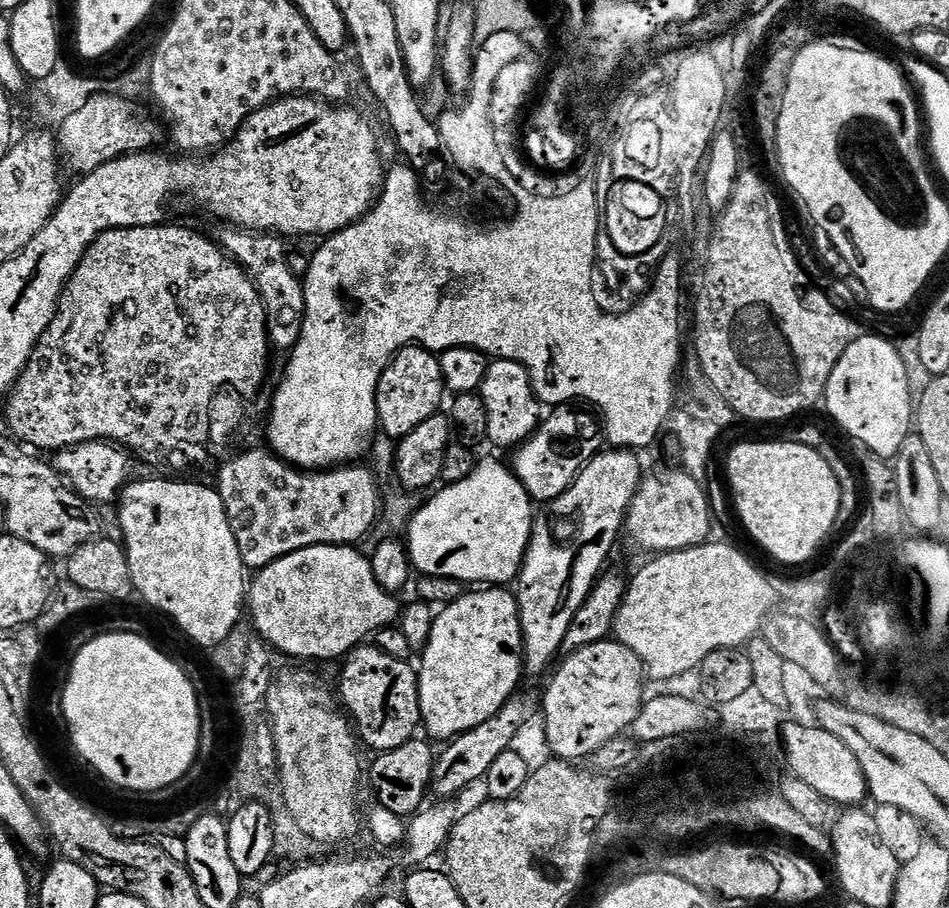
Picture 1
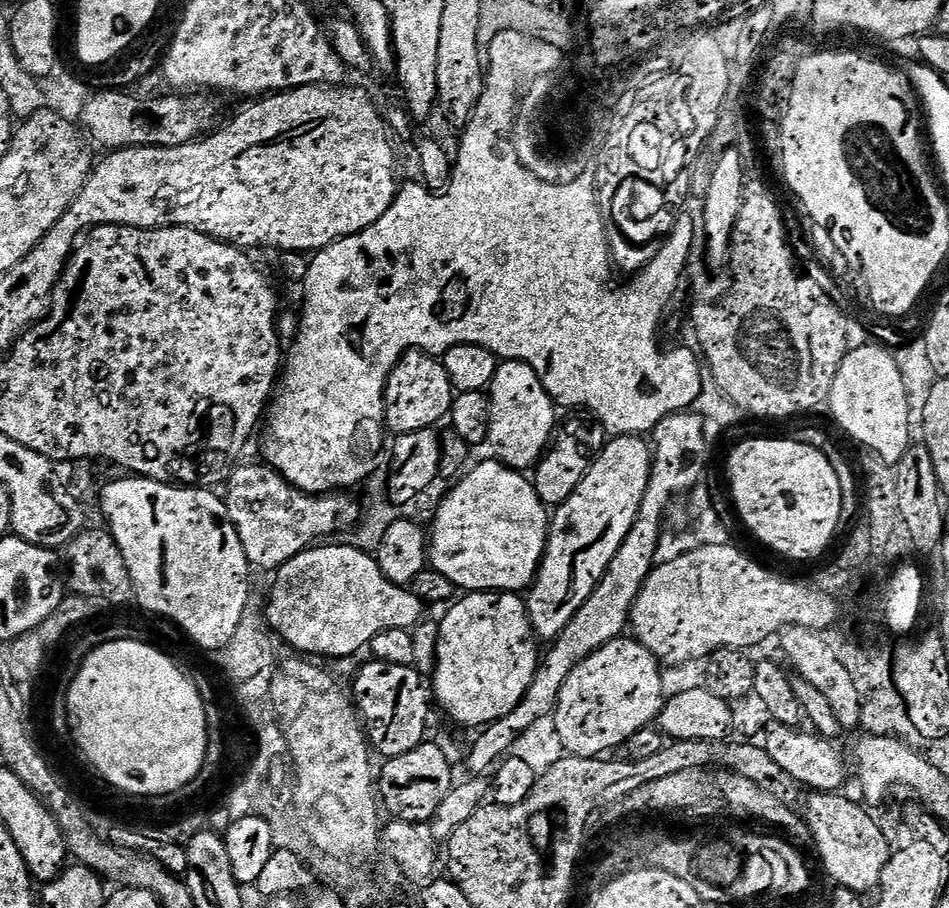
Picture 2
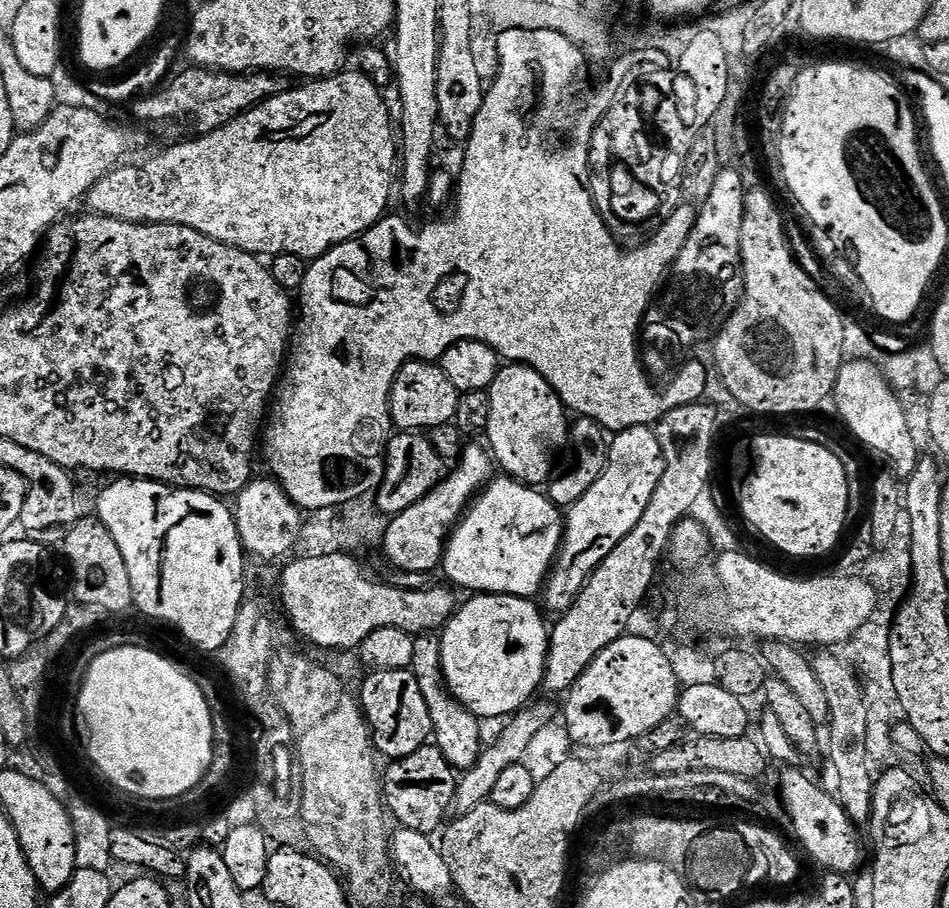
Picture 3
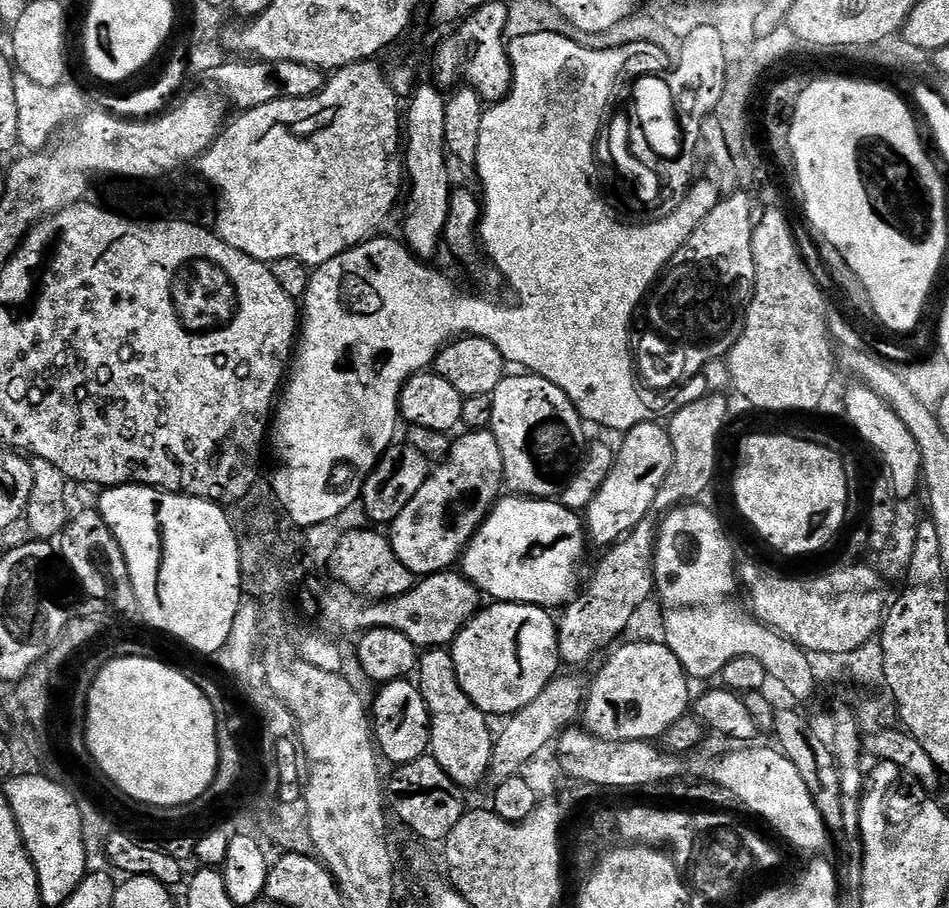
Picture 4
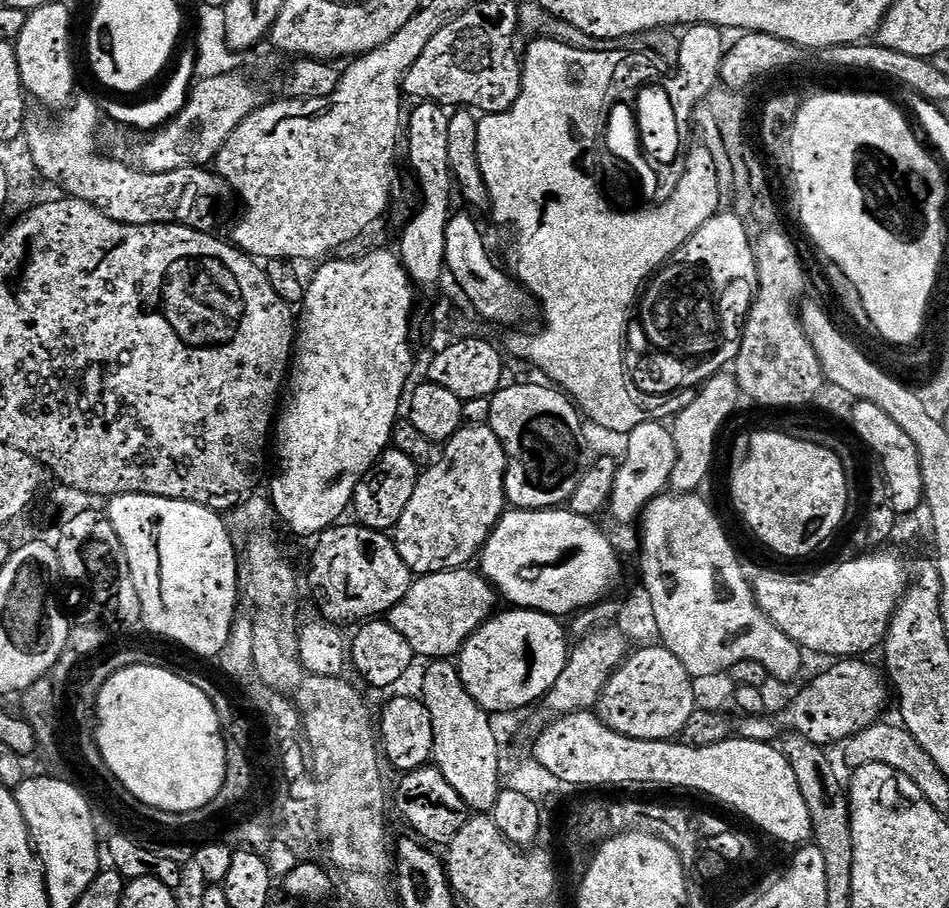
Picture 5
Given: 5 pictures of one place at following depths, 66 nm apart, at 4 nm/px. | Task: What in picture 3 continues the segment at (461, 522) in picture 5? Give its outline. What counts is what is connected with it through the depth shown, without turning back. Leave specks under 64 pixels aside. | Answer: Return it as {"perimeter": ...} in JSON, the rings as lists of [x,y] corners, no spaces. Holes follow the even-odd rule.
{"perimeter":[[[472,442],[463,449],[463,452],[455,466],[441,480],[440,485],[436,487],[430,494],[426,494],[418,502],[414,502],[414,506],[410,506],[410,510],[406,510],[402,514],[391,517],[389,519],[389,529],[386,530],[386,536],[382,547],[383,554],[388,555],[388,560],[393,565],[393,569],[402,572],[426,572],[435,573],[436,568],[441,567],[444,558],[444,546],[448,543],[448,537],[452,535],[453,528],[460,523],[463,515],[468,510],[468,505],[476,499],[478,493],[493,479],[494,460],[490,455],[487,447],[481,446],[479,443]]]}

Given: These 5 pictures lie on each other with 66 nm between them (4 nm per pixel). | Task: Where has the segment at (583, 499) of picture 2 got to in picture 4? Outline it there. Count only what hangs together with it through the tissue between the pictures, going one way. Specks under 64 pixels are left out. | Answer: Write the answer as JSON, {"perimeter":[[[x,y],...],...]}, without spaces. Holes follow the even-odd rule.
{"perimeter":[[[649,422],[634,426],[623,433],[624,440],[615,449],[616,461],[602,484],[602,490],[594,496],[594,502],[586,509],[586,532],[596,544],[611,546],[635,530],[638,522],[649,519],[654,509],[654,498],[670,474],[674,462],[674,450],[668,429],[663,423]]]}

